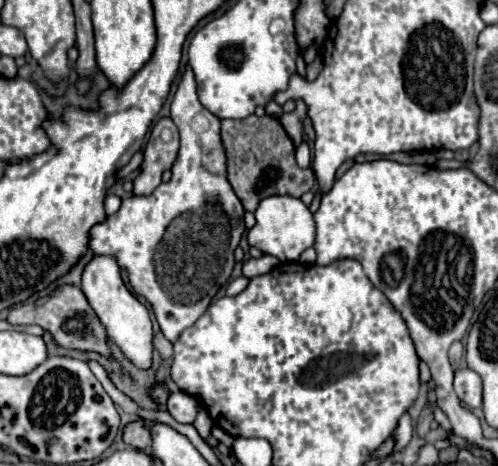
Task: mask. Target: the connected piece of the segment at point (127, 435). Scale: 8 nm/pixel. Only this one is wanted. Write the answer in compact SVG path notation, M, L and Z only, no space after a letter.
M138 419L124 429L124 441L138 449L148 449L148 421Z

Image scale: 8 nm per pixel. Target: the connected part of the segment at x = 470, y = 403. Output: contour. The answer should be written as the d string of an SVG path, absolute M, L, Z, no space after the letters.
M460 369L454 373L454 391L466 407L482 407L482 381L472 369Z

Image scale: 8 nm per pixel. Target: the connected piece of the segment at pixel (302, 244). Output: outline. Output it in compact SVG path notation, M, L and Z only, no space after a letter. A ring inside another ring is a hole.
M266 197L256 209L256 225L248 231L248 243L266 255L278 257L282 263L298 261L300 253L314 243L316 225L310 209L296 197Z

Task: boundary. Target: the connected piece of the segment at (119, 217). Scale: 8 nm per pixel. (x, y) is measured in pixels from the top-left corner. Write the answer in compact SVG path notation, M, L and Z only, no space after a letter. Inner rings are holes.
M186 67L172 99L172 121L180 131L180 151L172 165L172 179L160 183L148 197L124 199L118 213L92 229L90 249L94 255L112 255L116 263L128 271L132 291L150 301L164 337L174 343L186 327L198 321L220 285L230 279L234 249L246 231L246 211L226 179L226 151L220 139L220 119L198 101L190 67ZM178 215L180 229L168 229L170 221ZM206 235L208 245L220 245L220 251L204 251Z

